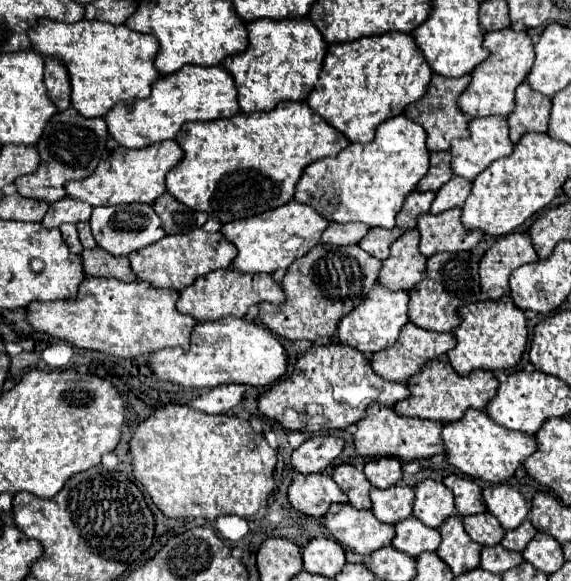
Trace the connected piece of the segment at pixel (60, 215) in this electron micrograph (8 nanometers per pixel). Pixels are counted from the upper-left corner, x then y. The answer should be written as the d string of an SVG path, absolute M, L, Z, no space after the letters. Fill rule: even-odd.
M66 196L66 198L50 204L50 208L42 220L42 226L44 228L58 228L64 222L78 224L78 222L90 220L90 214L92 214L90 204L80 202L80 200L72 200Z

